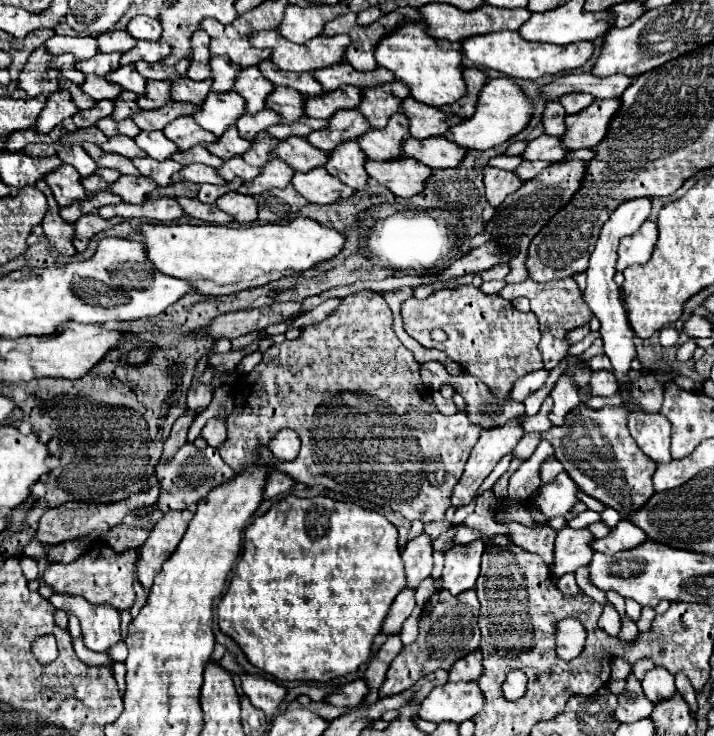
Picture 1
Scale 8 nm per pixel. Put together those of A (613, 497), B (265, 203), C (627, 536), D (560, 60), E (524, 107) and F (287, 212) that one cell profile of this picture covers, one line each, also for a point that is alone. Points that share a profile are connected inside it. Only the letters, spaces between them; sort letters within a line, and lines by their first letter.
A
B F
C
D
E

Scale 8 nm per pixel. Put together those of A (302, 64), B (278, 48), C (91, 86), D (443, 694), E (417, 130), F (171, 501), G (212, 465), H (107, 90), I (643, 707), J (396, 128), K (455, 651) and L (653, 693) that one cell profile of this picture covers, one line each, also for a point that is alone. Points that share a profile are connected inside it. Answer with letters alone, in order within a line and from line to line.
A B
C H
D
E
F G
I
J
K
L

